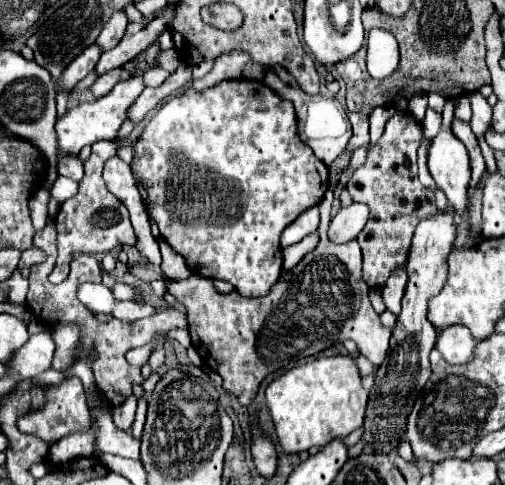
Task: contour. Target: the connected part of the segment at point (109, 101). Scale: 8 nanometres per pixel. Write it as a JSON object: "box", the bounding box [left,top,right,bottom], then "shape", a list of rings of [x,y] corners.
{"box":[56,77,144,159],"shape":[[[132,77],[128,81],[118,83],[108,95],[94,99],[94,101],[84,101],[72,109],[66,111],[64,117],[60,117],[56,121],[56,135],[58,135],[58,159],[60,157],[78,157],[78,153],[82,151],[82,147],[92,145],[96,141],[102,139],[116,139],[116,133],[120,129],[120,125],[126,119],[126,109],[136,101],[136,97],[142,93],[144,83],[140,77]]]}

